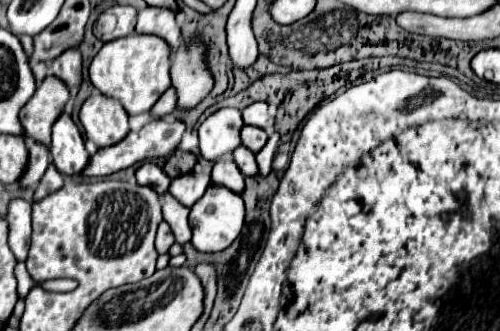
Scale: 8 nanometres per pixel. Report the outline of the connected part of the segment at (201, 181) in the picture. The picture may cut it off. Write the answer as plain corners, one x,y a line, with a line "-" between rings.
191,170
191,172
171,180
169,192
173,192
173,196
177,196
177,200
181,200
181,204
193,206
205,194
209,184
211,184
209,174
201,174
201,172

